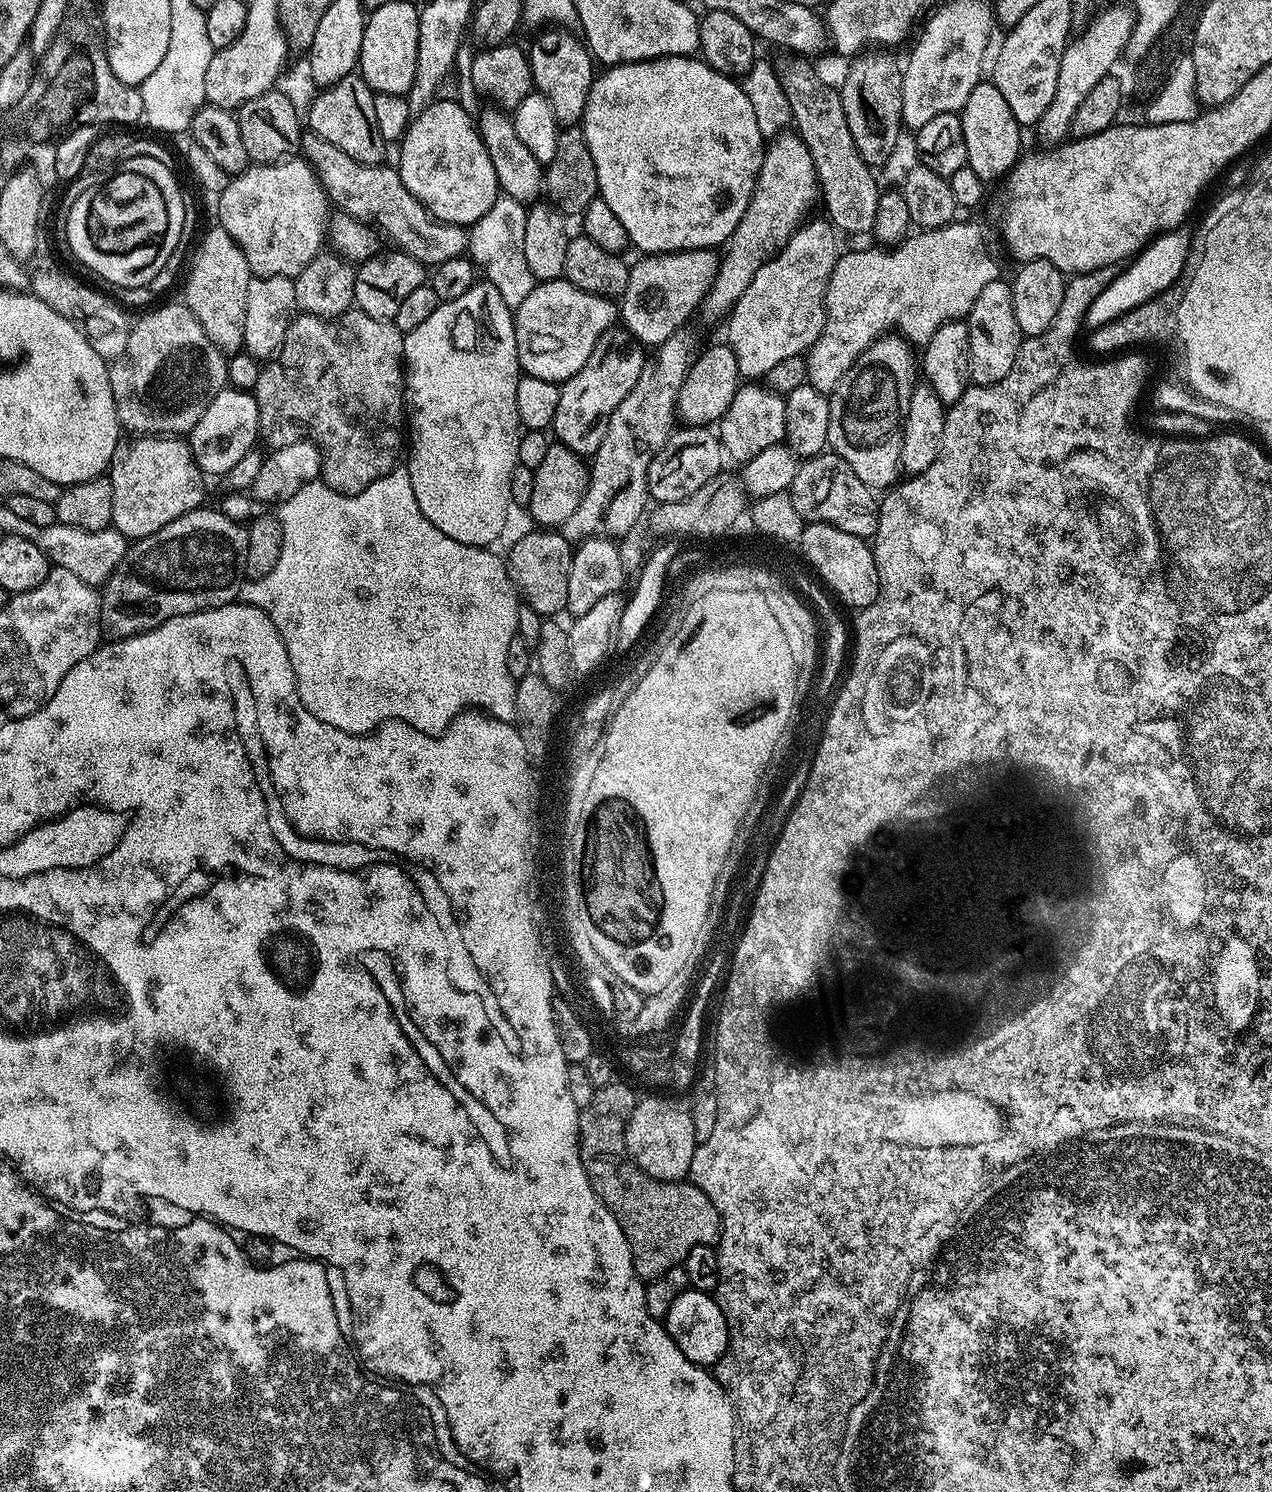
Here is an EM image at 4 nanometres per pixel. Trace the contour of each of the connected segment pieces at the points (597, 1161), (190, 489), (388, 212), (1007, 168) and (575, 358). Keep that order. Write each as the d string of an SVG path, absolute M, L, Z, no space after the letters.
M613 1082L596 1089L594 1098L590 1098L590 1106L580 1109L580 1157L594 1194L606 1206L606 1210L614 1214L618 1226L622 1226L622 1234L626 1234L637 1276L647 1282L666 1274L666 1270L681 1267L686 1254L690 1254L694 1246L715 1245L720 1238L721 1226L714 1202L710 1202L702 1190L695 1188L691 1182L650 1178L650 1174L643 1172L628 1156L624 1148L624 1131L637 1099L638 1092L628 1084Z
M136 434L131 438L121 439L119 446L114 450L106 475L108 481L114 486L112 527L127 536L132 542L162 530L162 526L170 526L170 522L174 522L174 518L182 518L182 514L193 512L195 508L199 508L205 503L205 473L200 471L187 439L181 438L179 435L146 436Z
M310 130L300 138L303 159L315 168L331 203L341 209L343 215L359 220L362 224L375 226L385 237L393 240L395 247L414 258L419 264L435 266L448 258L458 258L469 251L469 233L459 224L443 224L432 215L406 190L399 171L384 164L363 164L350 154L330 146Z
M982 82L974 86L970 98L966 98L966 106L958 113L962 122L962 134L966 134L966 165L978 178L985 182L1000 180L1004 175L1011 173L1021 159L1020 132L1022 126L1014 118L1006 98L998 91L998 86L990 82Z
M566 279L546 280L537 283L536 287L526 294L526 302L522 302L514 309L516 322L516 349L520 359L521 369L527 375L553 382L563 382L578 374L582 366L586 366L586 358L601 343L600 340L608 332L612 323L617 323L618 308L607 296L590 294L578 286L574 286Z

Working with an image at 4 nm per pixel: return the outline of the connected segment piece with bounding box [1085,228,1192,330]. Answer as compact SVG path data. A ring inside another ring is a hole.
M1186 228L1173 229L1155 237L1117 276L1098 298L1091 303L1085 316L1085 325L1095 329L1104 323L1114 321L1133 308L1152 299L1166 290L1178 278L1185 266L1191 244L1191 231Z

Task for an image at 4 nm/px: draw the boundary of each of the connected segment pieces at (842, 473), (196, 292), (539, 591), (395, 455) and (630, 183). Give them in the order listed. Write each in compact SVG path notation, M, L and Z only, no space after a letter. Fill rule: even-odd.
M825 450L819 456L810 456L799 461L794 482L790 489L794 507L805 522L810 524L829 524L838 530L846 530L846 534L854 534L861 538L875 537L880 521L880 505L873 489L850 470L850 462L846 462L837 452Z
M213 226L201 238L190 266L191 262L192 273L184 284L183 303L188 305L194 318L198 318L202 330L206 330L206 338L210 338L220 352L231 354L241 351L246 334L246 290L250 290L253 278L246 254L224 228Z
M532 530L528 532L506 555L508 577L517 597L528 604L543 618L559 617L568 606L570 594L570 570L572 569L573 545L560 530Z
M349 310L343 312L335 320L323 320L320 316L309 316L307 314L297 314L292 317L286 330L286 338L282 346L261 367L258 374L258 382L254 389L254 395L258 402L258 418L260 419L260 436L269 445L269 449L275 450L282 446L290 446L299 440L310 440L315 444L322 455L322 480L336 492L344 492L347 496L354 496L356 493L366 490L378 478L388 476L393 468L397 467L399 458L401 459L400 447L406 444L406 409L404 406L404 377L406 369L404 366L404 338L405 333L397 330L395 323L390 320L379 320L370 314L359 310Z
M661 56L659 60L618 64L593 79L582 127L586 134L586 146L590 146L590 154L594 158L594 170L598 170L599 199L606 201L610 210L614 210L618 222L626 226L629 241L635 247L637 244L642 250L641 253L689 252L691 248L716 250L719 249L719 244L724 246L731 241L738 222L742 222L742 214L746 214L746 206L750 206L750 198L762 170L766 147L766 138L762 130L758 130L758 118L754 118L754 106L750 106L750 98L733 77L723 76L705 64L703 59L691 56Z

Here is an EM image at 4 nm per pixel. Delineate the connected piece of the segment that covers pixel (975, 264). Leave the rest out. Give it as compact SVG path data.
M953 222L945 224L943 228L929 228L915 234L901 240L891 250L875 246L860 248L845 256L844 253L837 255L824 299L824 328L806 353L808 383L820 392L832 393L846 370L850 370L856 359L889 330L895 329L901 337L906 338L909 345L927 344L932 335L949 320L967 317L974 306L974 298L982 294L986 282L1001 275L999 266L988 257L984 249L984 232L976 224Z

